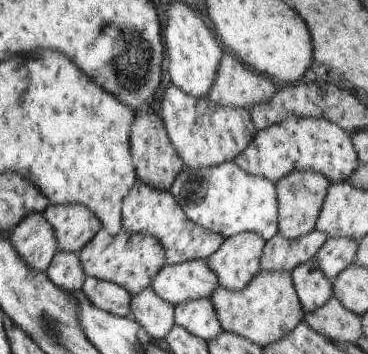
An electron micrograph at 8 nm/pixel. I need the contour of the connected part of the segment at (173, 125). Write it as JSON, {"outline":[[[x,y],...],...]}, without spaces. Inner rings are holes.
{"outline":[[[168,83],[161,104],[155,108],[164,122],[171,144],[188,169],[211,168],[225,161],[232,162],[258,133],[246,108],[216,105],[207,96],[190,96],[172,83]]]}

